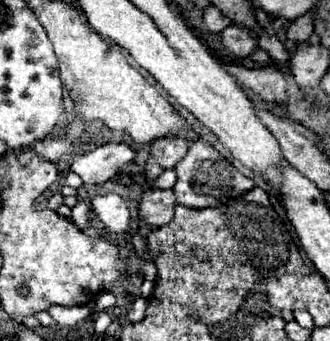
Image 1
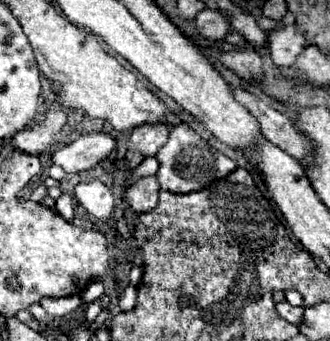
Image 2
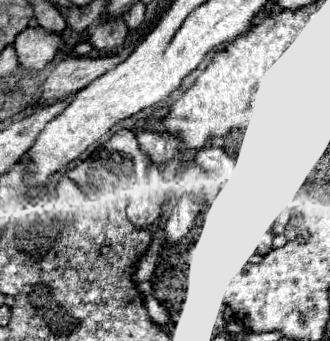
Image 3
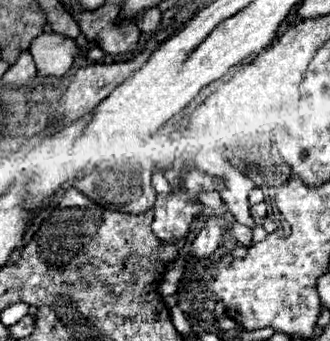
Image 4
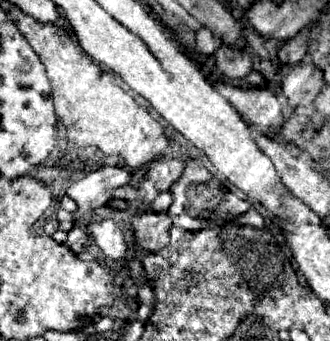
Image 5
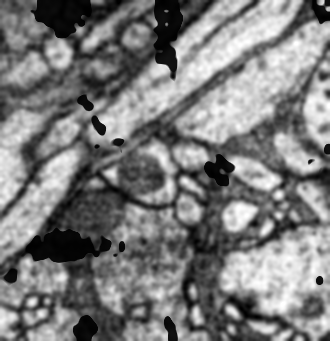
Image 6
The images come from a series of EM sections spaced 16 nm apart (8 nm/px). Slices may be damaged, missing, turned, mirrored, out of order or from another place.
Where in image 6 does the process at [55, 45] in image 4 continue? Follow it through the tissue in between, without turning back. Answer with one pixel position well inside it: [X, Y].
[60, 52]

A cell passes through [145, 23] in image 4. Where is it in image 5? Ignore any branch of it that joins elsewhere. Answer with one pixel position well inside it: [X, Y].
[207, 45]

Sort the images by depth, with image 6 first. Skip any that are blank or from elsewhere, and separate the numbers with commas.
6, 2, 1, 5, 3, 4

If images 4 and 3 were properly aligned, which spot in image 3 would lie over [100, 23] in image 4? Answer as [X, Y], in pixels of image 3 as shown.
[89, 18]

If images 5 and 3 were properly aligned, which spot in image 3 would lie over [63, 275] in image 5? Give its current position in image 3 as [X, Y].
[268, 277]

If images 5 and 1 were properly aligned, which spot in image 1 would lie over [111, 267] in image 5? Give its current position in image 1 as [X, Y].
[116, 243]

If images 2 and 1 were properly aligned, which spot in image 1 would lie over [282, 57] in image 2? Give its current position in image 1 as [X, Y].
[305, 78]

